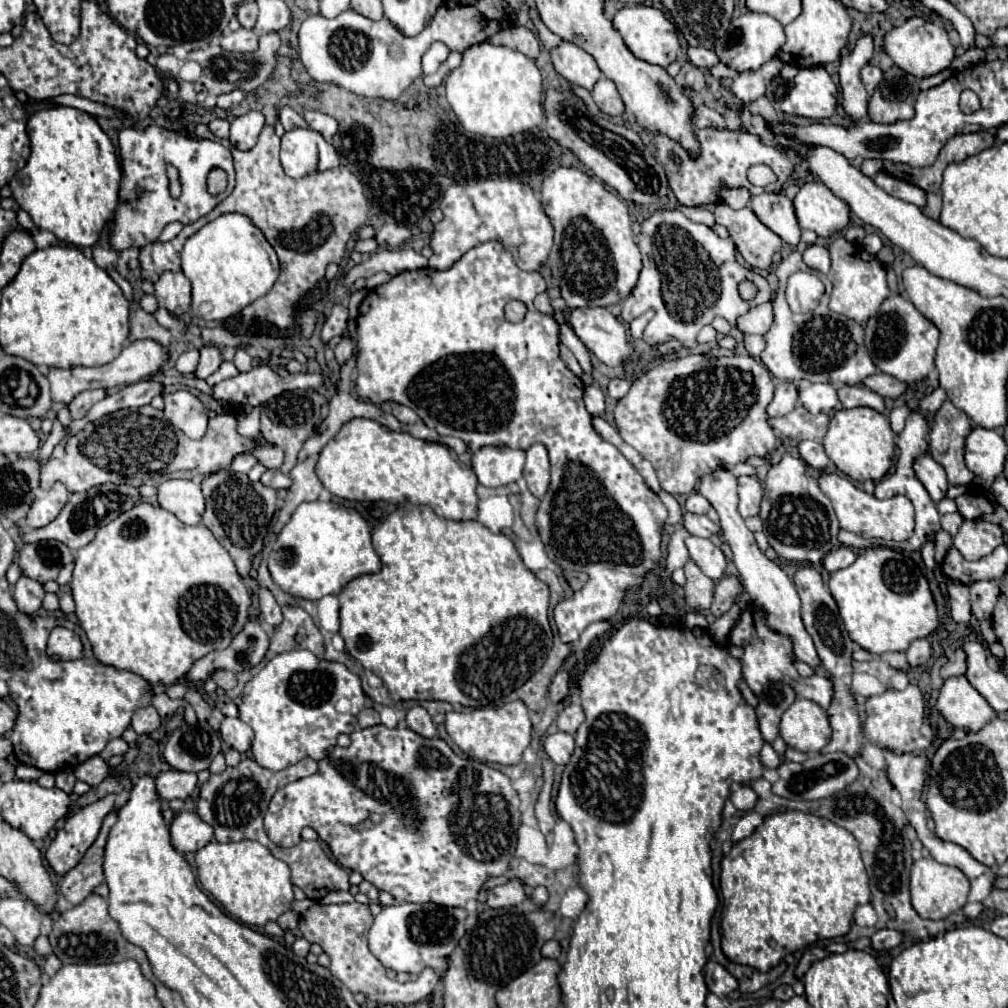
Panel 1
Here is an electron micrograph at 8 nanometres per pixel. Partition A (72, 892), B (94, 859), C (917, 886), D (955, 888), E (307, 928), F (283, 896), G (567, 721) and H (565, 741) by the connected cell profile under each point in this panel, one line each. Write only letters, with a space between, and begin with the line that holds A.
A B
C D
E
F
G
H

